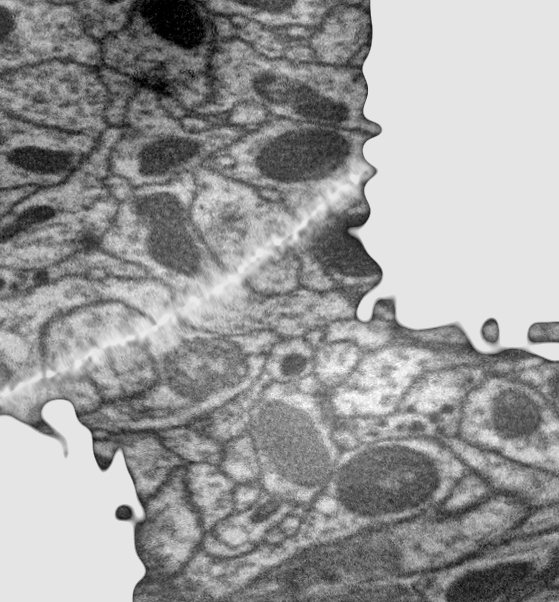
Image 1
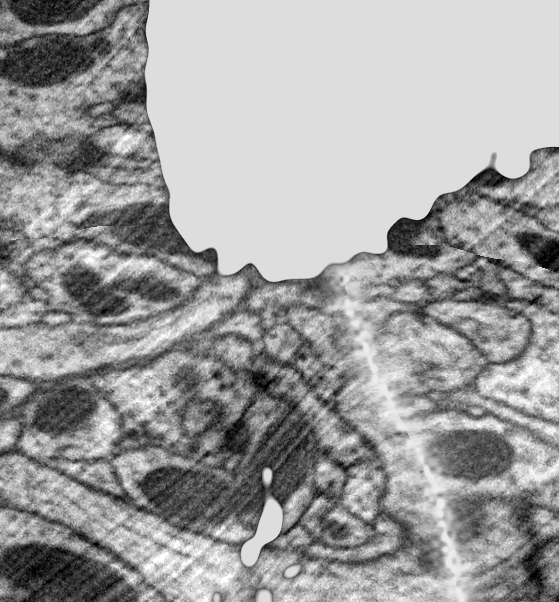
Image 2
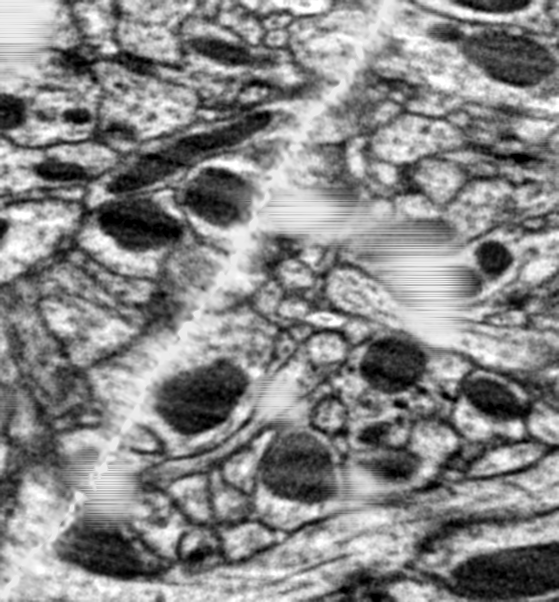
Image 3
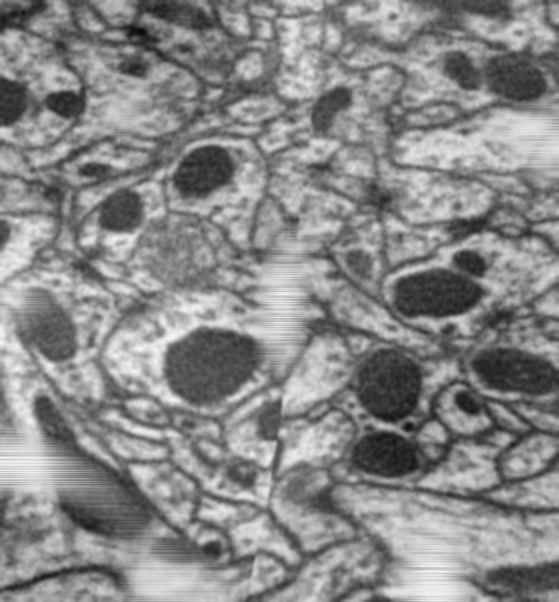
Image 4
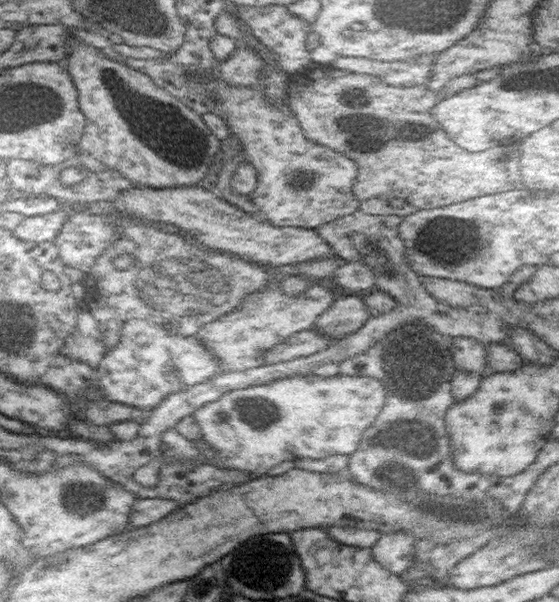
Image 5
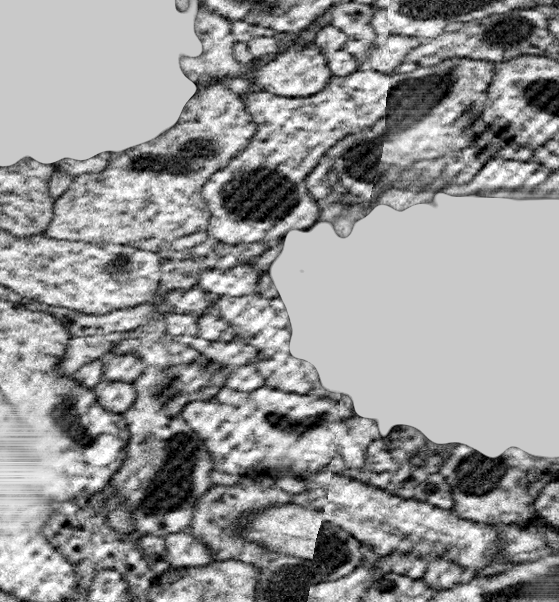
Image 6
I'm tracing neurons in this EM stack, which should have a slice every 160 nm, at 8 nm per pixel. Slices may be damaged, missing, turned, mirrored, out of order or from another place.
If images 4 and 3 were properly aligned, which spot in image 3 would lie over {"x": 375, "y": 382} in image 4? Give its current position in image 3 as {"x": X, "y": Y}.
{"x": 374, "y": 361}

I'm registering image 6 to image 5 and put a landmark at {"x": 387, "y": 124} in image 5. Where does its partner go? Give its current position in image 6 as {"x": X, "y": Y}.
{"x": 171, "y": 143}

